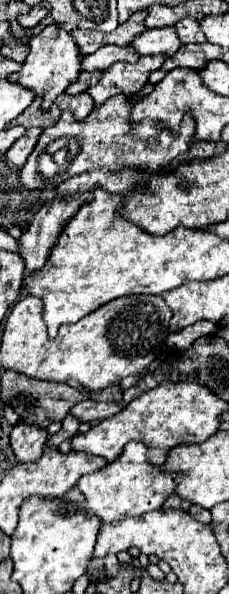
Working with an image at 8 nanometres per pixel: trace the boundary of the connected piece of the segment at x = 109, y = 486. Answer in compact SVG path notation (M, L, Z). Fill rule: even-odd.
M130 442L124 446L122 454L114 460L114 462L108 462L104 468L100 468L98 472L92 472L92 474L84 474L80 480L78 480L78 488L80 492L84 494L84 500L86 500L86 510L88 514L92 516L98 516L104 524L112 524L112 522L118 522L118 520L124 520L124 518L132 518L132 516L142 516L150 510L158 510L164 500L174 492L174 486L176 486L176 476L174 474L166 474L162 472L158 466L150 466L146 462L146 446L140 444L140 442Z

